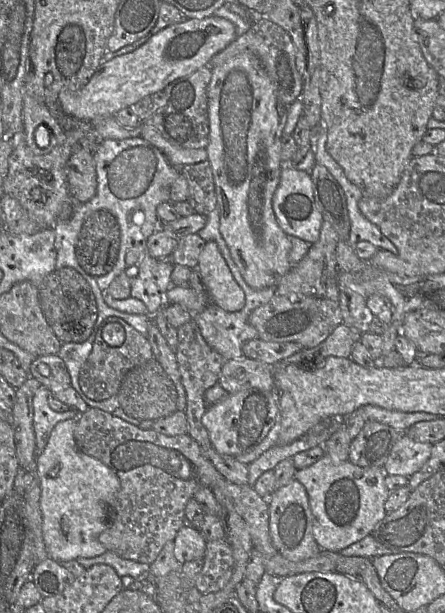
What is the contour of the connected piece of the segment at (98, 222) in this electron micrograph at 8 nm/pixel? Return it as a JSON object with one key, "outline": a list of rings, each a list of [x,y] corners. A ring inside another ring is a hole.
{"outline":[[[106,208],[88,212],[75,249],[80,266],[93,277],[104,276],[116,264],[119,250],[120,227],[116,217]]]}

